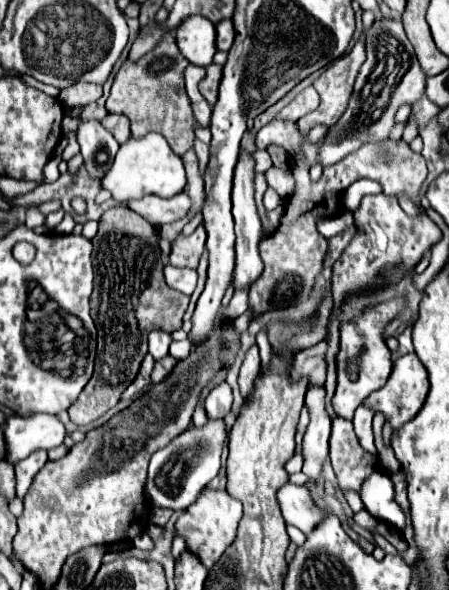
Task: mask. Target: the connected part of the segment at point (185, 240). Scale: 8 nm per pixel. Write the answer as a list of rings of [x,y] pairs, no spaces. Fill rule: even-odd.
[[[200,223],[192,235],[182,235],[178,233],[178,237],[172,241],[172,253],[170,253],[170,265],[174,267],[190,267],[196,269],[198,267],[198,259],[204,251],[206,245],[206,229]]]

